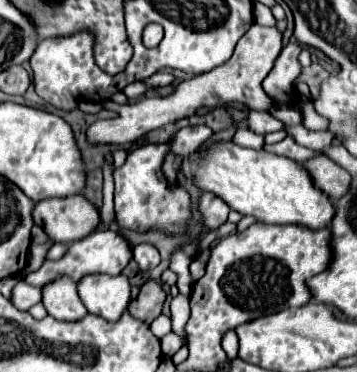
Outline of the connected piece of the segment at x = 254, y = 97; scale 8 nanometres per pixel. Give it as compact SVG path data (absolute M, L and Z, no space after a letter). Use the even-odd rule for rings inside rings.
M253 23L246 35L238 41L232 59L228 59L224 65L220 65L208 73L182 81L172 95L142 99L134 105L119 105L110 99L104 101L103 108L117 112L118 117L106 119L106 121L96 121L94 125L90 125L88 139L92 143L124 145L124 143L140 139L144 133L148 133L152 129L160 129L168 123L176 123L178 119L190 117L202 107L220 107L220 105L228 105L234 101L238 101L250 109L268 111L272 101L266 95L266 91L262 89L262 81L274 67L274 61L280 55L280 51L282 51L282 32L276 27L264 27Z

